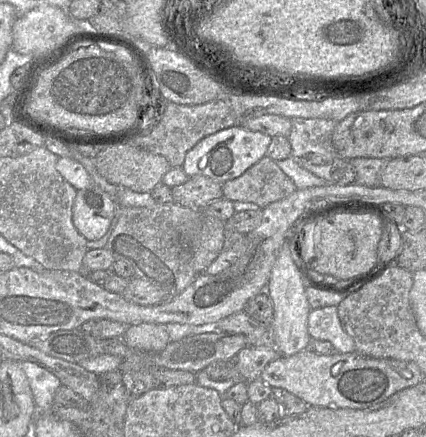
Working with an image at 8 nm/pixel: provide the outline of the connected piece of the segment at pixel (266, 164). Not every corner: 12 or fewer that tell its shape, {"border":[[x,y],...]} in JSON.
{"border":[[270,157],[223,184],[260,208],[298,188]]}

